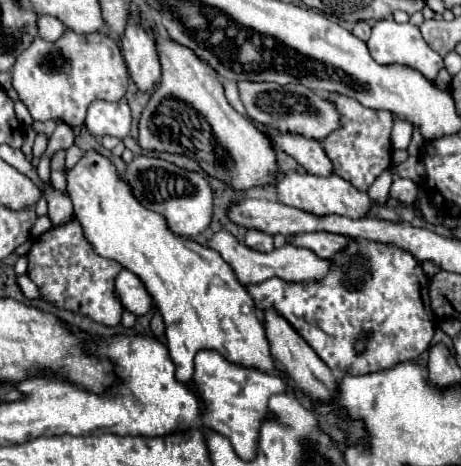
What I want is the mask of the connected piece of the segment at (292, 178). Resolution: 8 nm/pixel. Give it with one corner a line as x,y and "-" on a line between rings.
289,171
277,179
275,191
277,191
277,199
281,203
297,207
297,209
307,209
309,213
339,213
343,217
363,217
363,213
367,213
371,207
369,195
359,193
349,181
345,181
339,175
319,177
319,175
311,175
311,173

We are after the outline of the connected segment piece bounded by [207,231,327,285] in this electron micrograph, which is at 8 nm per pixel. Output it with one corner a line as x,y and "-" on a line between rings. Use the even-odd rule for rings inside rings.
217,231
207,239
207,247
215,249
229,263
235,277
245,285
263,283
271,277
279,277
283,281
311,281
311,279
323,277
323,273
327,273
327,259
319,259
319,257
315,257
315,253
307,253
307,249
299,249
289,243
281,249
273,249
271,253
261,253
261,251
255,251
255,249
239,243
231,233

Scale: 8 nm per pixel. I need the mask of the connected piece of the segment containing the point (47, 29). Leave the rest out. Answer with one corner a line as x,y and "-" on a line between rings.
37,17
37,35
45,41
57,41
63,31
65,25
59,25
59,21
55,21
55,17

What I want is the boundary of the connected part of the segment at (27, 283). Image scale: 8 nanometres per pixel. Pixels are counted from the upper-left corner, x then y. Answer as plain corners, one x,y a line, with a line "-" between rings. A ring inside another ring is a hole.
27,275
17,277
17,283
19,283
19,287
21,287
21,291
23,291
23,295
27,299
39,299
39,289
37,289
37,285

